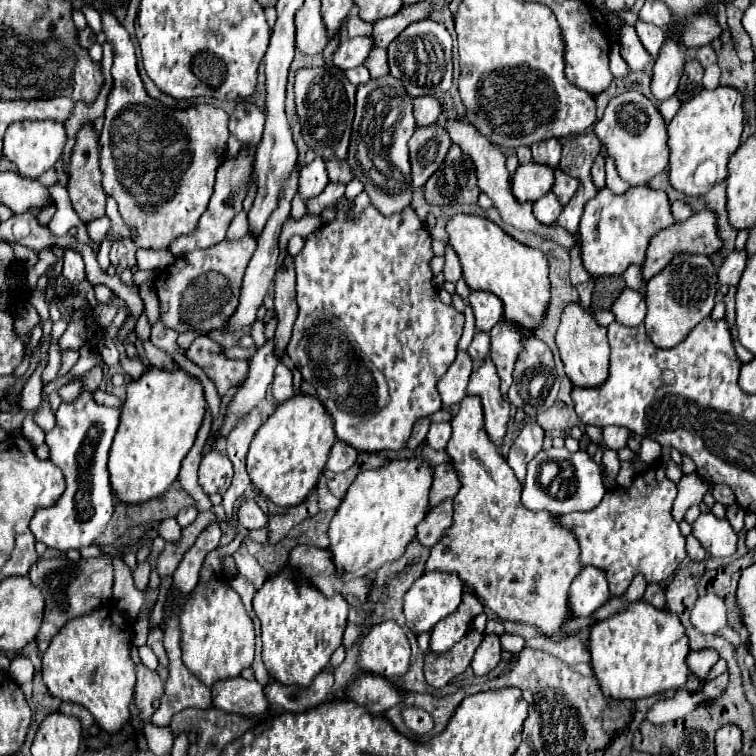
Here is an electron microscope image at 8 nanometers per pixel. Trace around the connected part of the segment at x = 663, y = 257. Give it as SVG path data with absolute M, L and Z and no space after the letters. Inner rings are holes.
M702 210L702 212L696 212L692 214L688 220L684 222L676 222L672 228L666 228L664 232L658 232L650 244L648 244L648 250L646 250L646 258L644 258L644 264L640 268L640 274L642 274L642 280L648 282L654 274L658 274L678 252L694 252L694 254L704 254L704 256L712 256L716 254L720 248L722 248L722 240L720 236L716 234L716 216L714 212L710 210Z

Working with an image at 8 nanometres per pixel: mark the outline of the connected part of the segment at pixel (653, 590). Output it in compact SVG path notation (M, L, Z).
M648 584L646 592L644 592L644 600L652 602L656 608L666 608L666 598L664 598L664 590L660 584Z

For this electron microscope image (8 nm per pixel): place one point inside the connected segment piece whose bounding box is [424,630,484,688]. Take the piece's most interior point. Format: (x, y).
(439, 669)

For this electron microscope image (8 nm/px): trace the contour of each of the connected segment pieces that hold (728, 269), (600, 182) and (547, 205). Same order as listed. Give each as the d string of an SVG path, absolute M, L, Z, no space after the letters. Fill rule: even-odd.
M732 252L724 262L722 266L718 268L718 278L720 278L720 284L732 284L736 286L742 272L744 272L744 266L746 266L746 252Z
M600 152L600 154L598 154L598 158L594 160L590 174L592 174L592 180L594 180L596 188L598 188L598 190L602 190L602 188L606 186L606 184L604 184L604 152Z
M548 192L548 196L542 196L540 200L536 200L532 206L534 206L534 216L540 224L554 224L556 216L562 212L562 204L556 200L556 196L552 192Z

